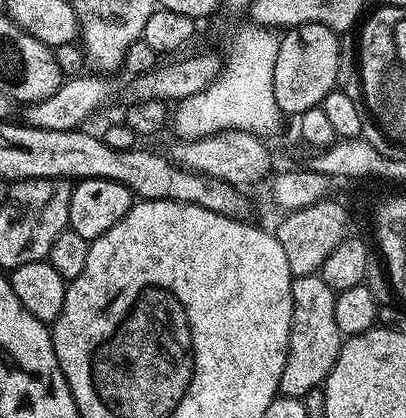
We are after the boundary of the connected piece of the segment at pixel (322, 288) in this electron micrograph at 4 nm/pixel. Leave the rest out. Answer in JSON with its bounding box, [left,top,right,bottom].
[280,273,342,399]

